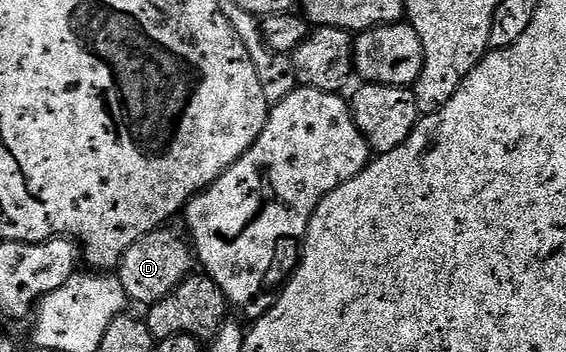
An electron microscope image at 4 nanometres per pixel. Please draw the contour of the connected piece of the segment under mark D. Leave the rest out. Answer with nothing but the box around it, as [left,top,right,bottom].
[118,228,194,304]

